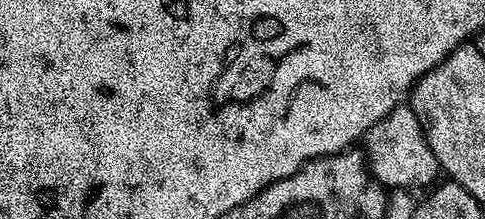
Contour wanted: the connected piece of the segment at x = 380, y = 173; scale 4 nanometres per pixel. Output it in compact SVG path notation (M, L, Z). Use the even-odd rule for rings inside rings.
M398 105L382 120L378 120L378 124L368 130L362 146L366 151L369 169L385 188L419 192L423 186L431 187L441 177L438 160L434 152L430 152L430 144L426 144L422 124L418 124L418 116L412 111L411 105Z

